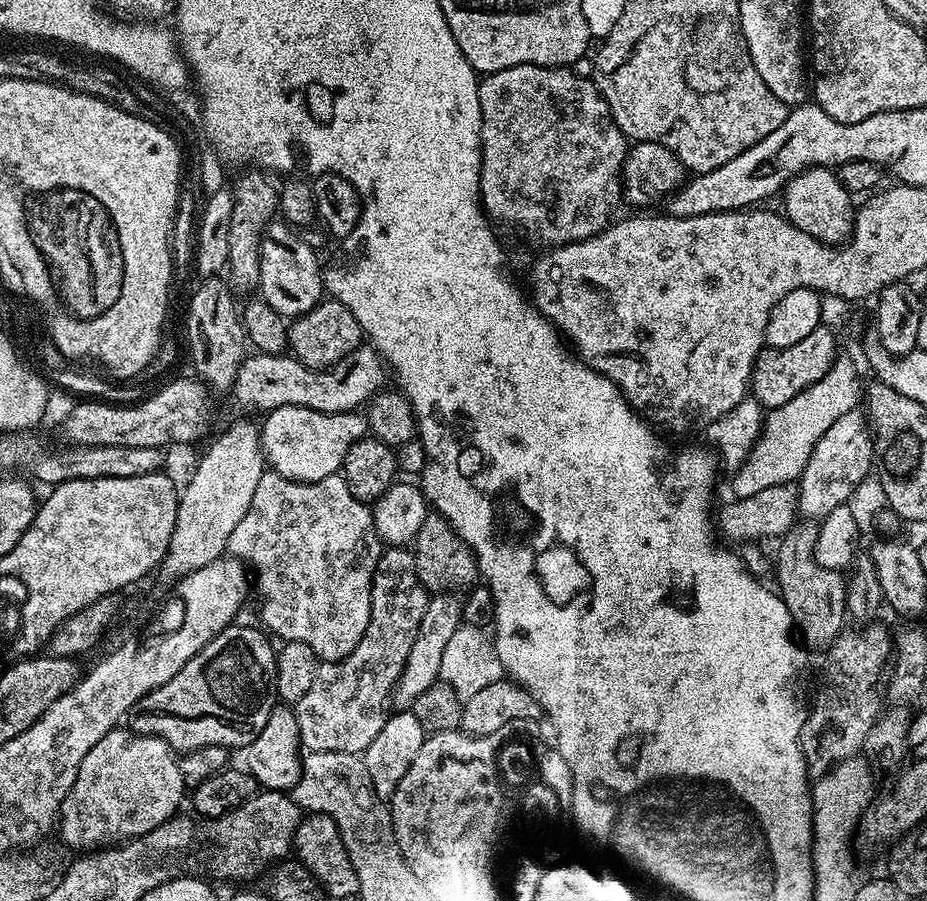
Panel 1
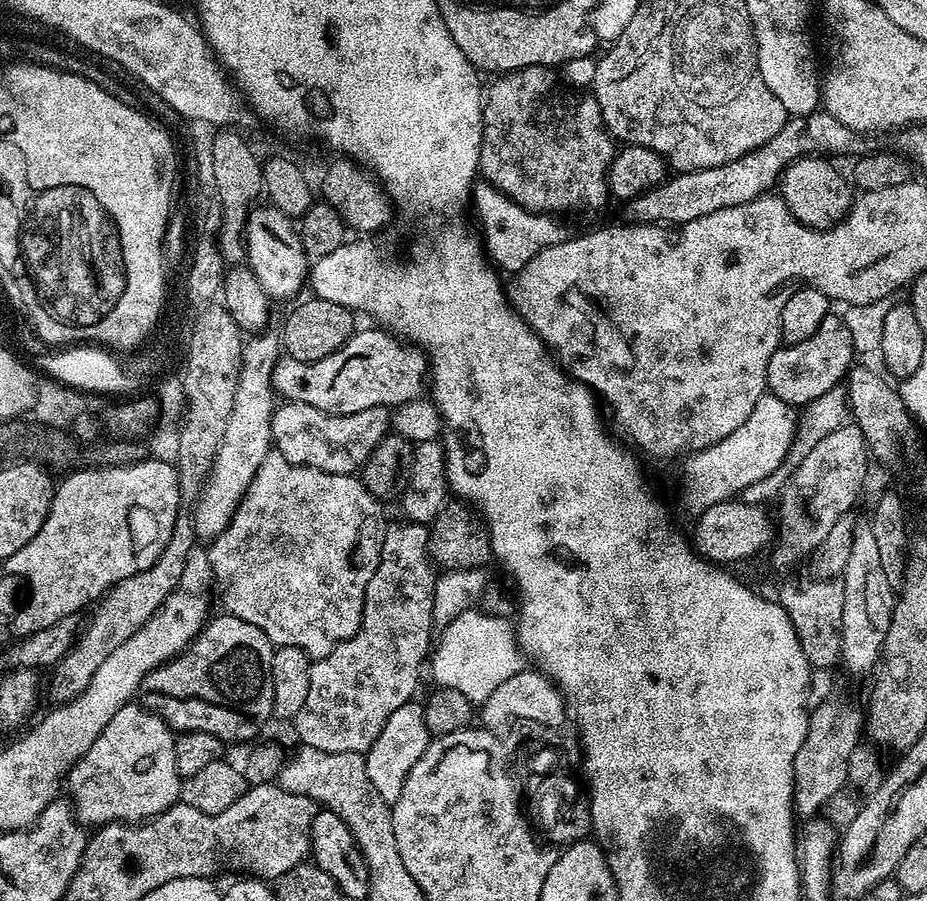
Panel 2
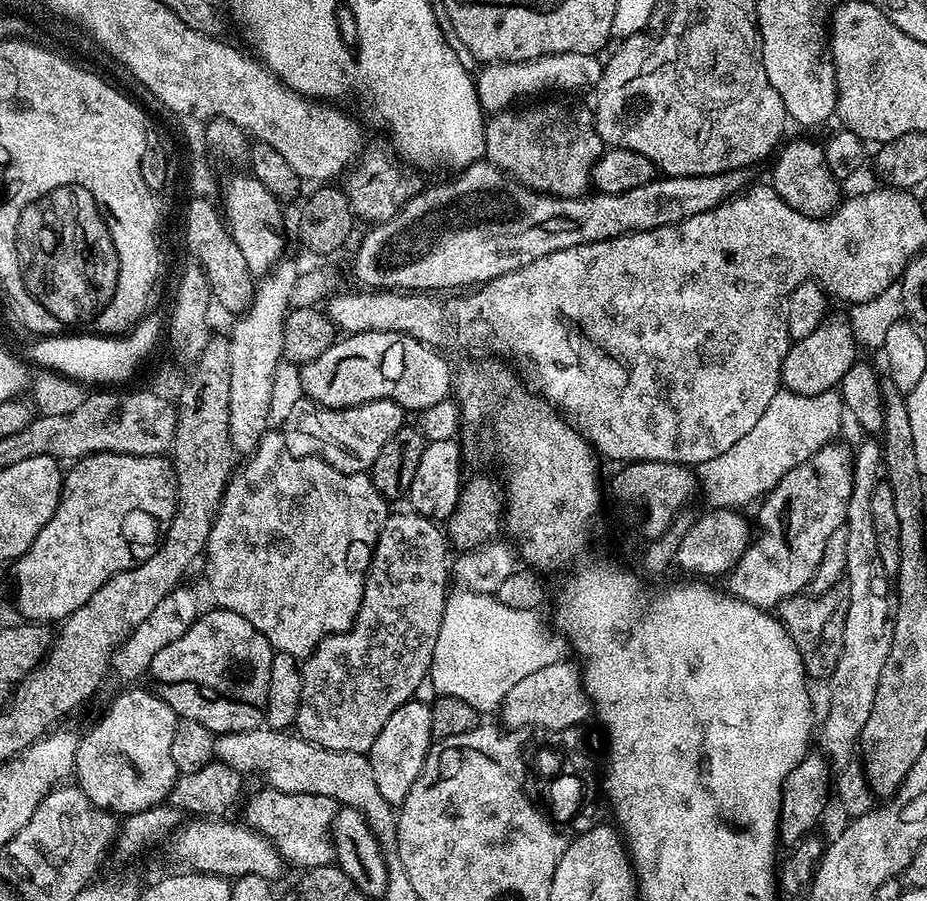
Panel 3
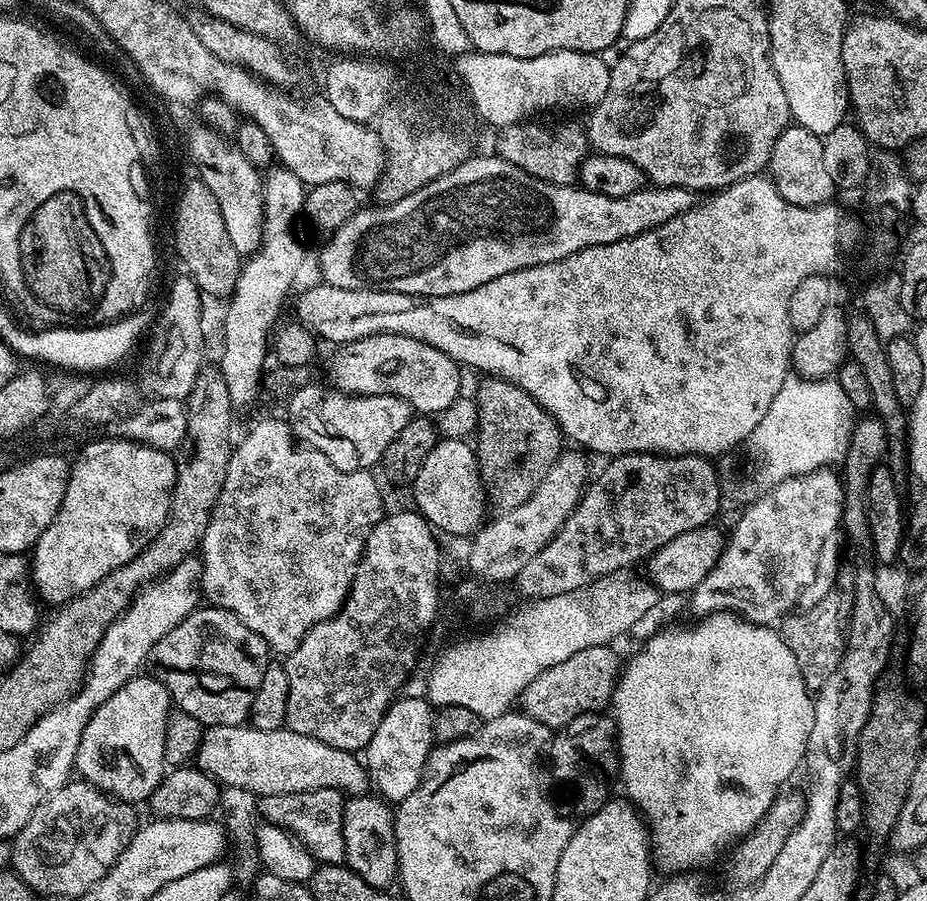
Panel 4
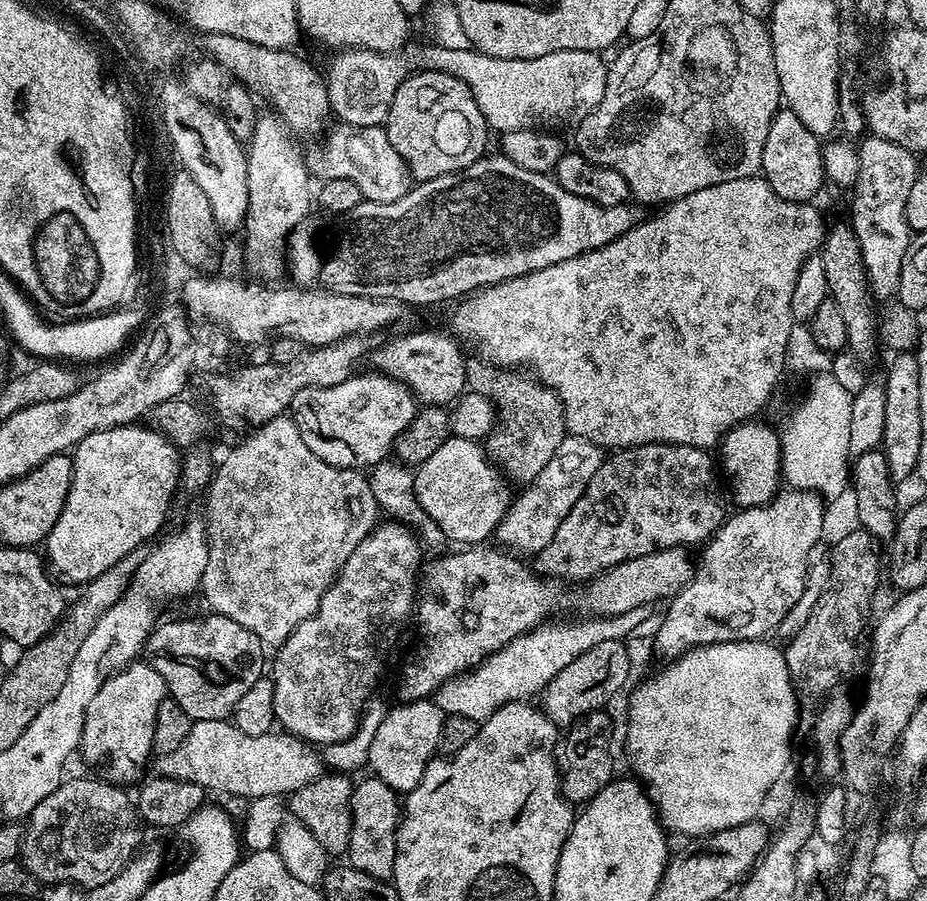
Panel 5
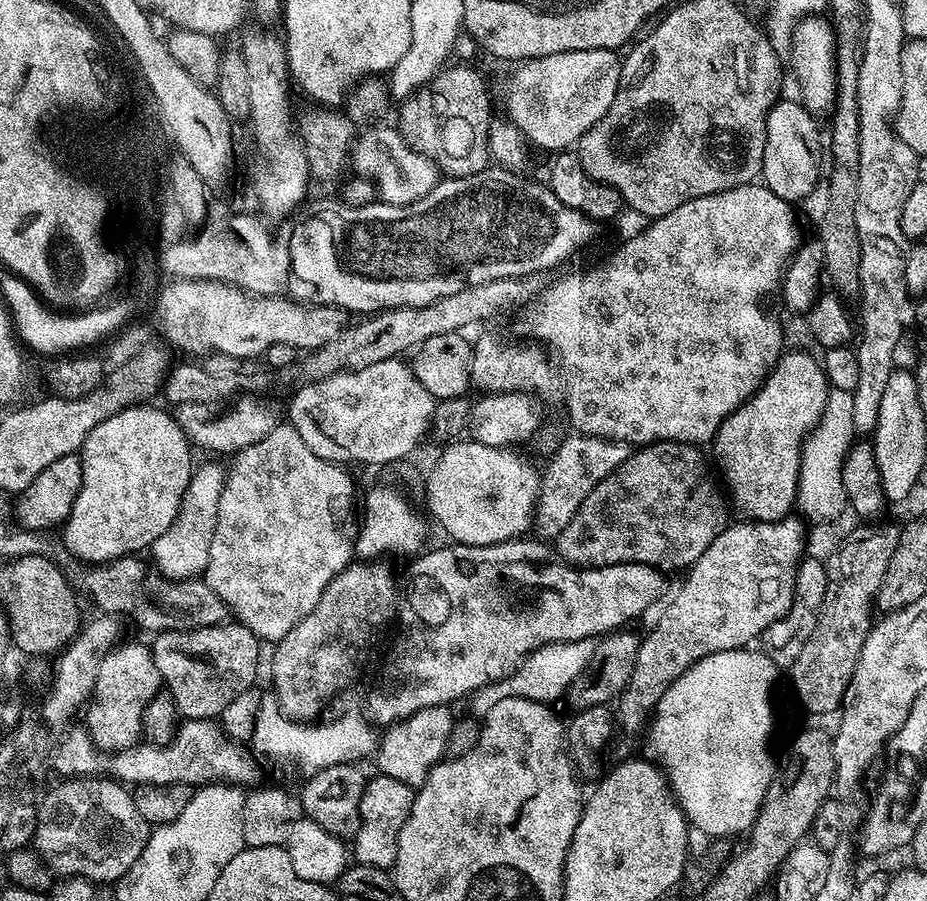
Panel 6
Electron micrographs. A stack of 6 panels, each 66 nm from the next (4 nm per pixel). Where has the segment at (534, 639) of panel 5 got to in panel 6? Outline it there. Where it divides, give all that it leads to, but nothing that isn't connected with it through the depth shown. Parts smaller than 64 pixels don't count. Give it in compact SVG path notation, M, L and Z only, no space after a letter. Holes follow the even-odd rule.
M594 638L571 640L566 643L552 643L540 647L525 657L523 663L504 680L491 681L486 687L479 688L473 693L472 711L482 718L495 705L505 698L522 697L540 703L553 703L567 693L573 681L588 668L596 649L597 641Z

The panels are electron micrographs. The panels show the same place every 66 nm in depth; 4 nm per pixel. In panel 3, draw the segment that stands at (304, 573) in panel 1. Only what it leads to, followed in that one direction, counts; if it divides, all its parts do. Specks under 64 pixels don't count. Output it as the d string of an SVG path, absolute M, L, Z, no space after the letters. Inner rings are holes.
M269 430L265 432L263 438L258 442L258 446L255 450L250 453L247 457L248 460L244 464L244 469L233 471L228 485L224 488L224 497L220 500L220 509L216 512L216 522L213 524L212 529L210 530L210 534L208 535L208 547L206 549L206 560L208 556L208 588L212 591L212 604L218 608L225 608L226 610L230 610L234 614L242 614L242 618L246 618L246 622L250 622L250 626L254 626L254 630L258 630L264 635L270 642L270 646L273 650L278 652L285 652L286 654L290 654L291 656L295 656L297 658L307 658L311 656L314 649L322 643L328 636L333 636L336 632L344 632L355 622L356 615L358 614L358 610L360 609L360 602L362 600L362 594L364 593L364 580L368 576L368 567L372 564L372 555L374 554L374 550L376 549L376 543L378 542L378 538L380 537L380 531L382 530L382 526L388 520L390 515L390 507L388 508L389 501L385 496L379 492L374 486L374 482L372 481L371 475L365 474L363 472L343 472L342 470L338 470L334 466L330 466L324 460L320 459L318 456L295 456L294 454L290 454L290 450L286 450L286 442L284 441L284 433L280 430Z

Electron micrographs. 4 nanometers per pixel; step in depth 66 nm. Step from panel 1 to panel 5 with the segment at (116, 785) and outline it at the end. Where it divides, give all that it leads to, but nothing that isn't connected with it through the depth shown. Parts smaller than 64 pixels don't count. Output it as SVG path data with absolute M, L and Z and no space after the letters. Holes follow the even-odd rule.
M133 662L121 672L115 672L110 679L102 682L102 690L94 694L90 706L86 708L86 722L82 726L80 739L85 762L97 768L100 771L97 773L110 784L129 786L143 781L144 767L148 759L150 764L154 756L158 706L167 699L168 687L154 666L146 662Z

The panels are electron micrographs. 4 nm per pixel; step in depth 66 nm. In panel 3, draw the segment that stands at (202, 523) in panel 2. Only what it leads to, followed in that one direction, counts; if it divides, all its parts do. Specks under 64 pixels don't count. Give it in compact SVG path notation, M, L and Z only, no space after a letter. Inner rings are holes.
M288 258L281 259L270 274L255 285L251 304L235 321L237 324L232 328L232 336L227 337L230 346L230 442L237 453L252 453L265 432L269 431L268 411L272 408L272 387L276 384L276 367L282 364L284 320L294 300L297 279L298 271L296 272L295 266Z

